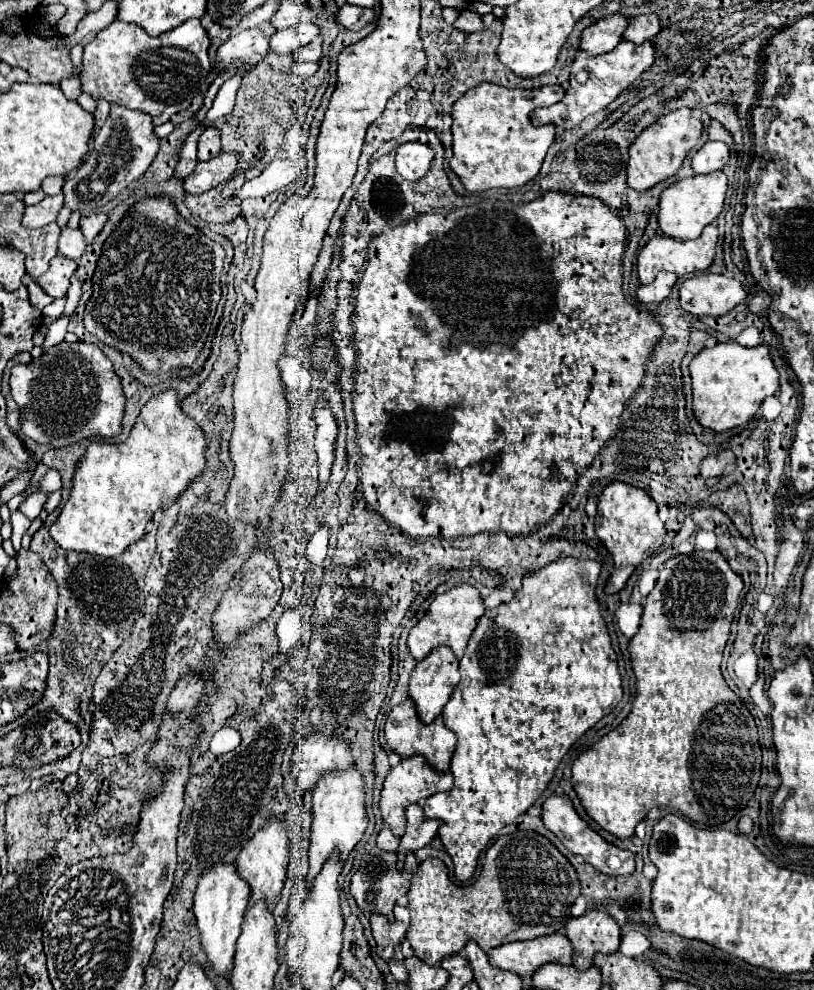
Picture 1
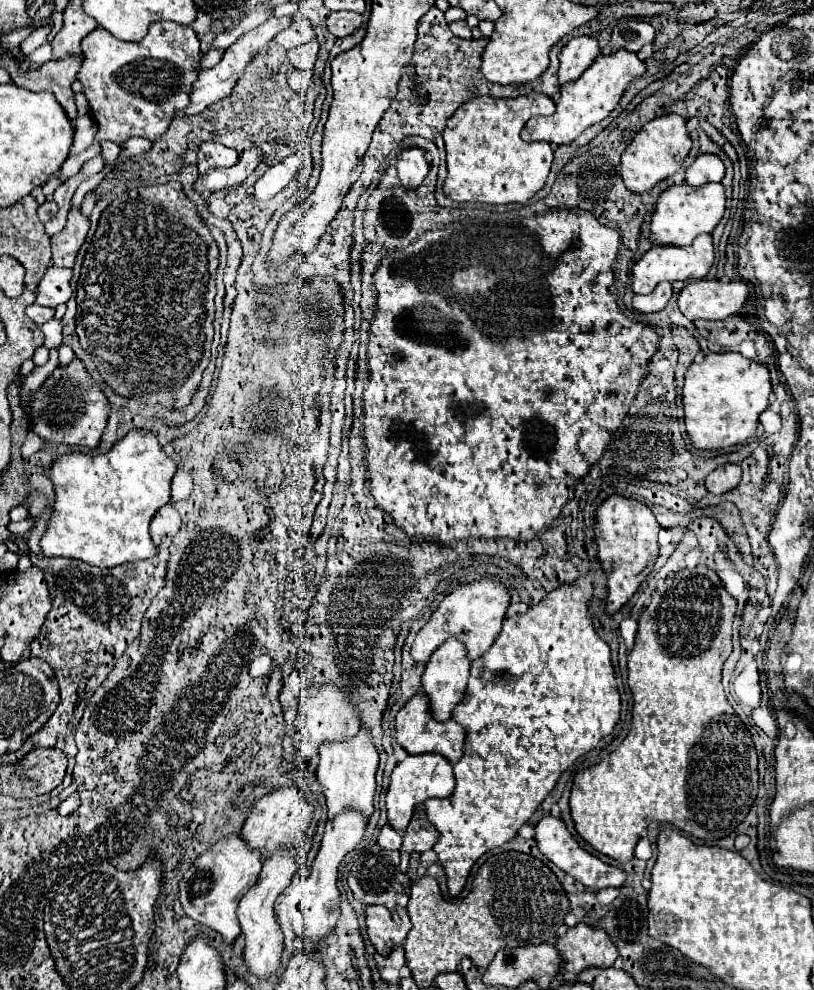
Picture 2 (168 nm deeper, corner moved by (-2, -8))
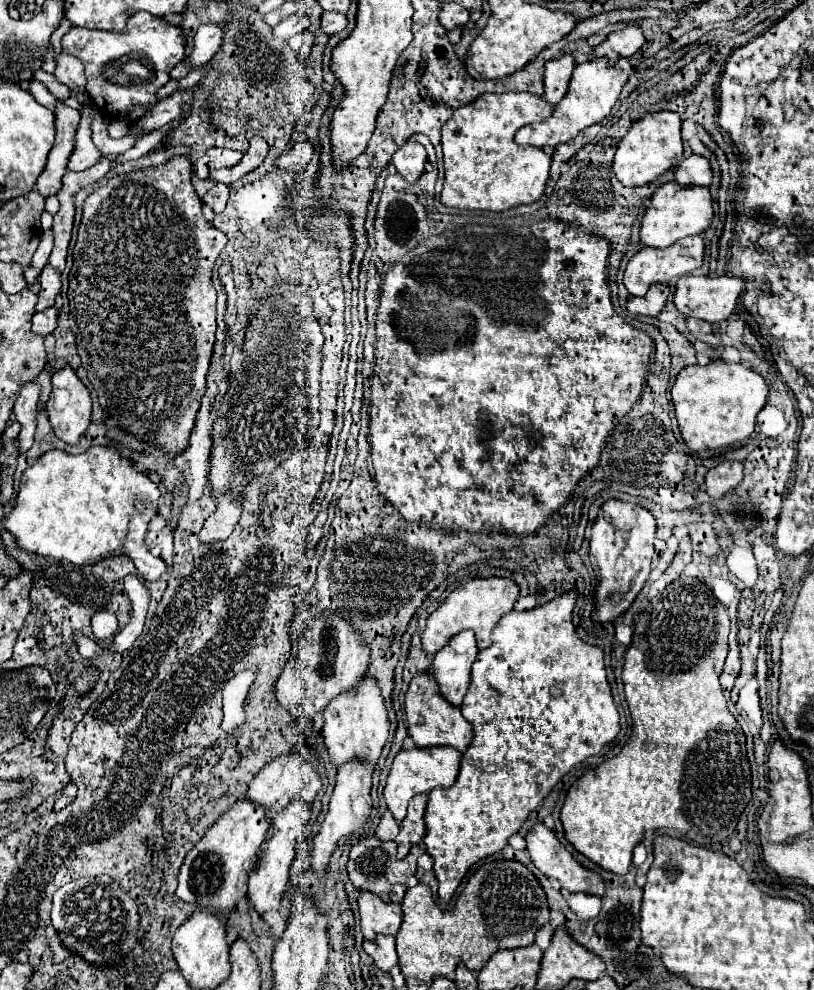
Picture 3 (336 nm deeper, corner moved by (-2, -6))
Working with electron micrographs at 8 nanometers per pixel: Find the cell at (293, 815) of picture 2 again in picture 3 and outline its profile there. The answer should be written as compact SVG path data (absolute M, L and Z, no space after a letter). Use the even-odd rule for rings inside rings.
M287 753L283 757L273 759L271 763L267 763L257 777L249 783L249 791L245 795L247 801L253 801L257 805L265 805L265 817L275 817L277 813L281 813L281 809L285 809L285 805L289 805L289 801L293 801L293 797L301 797L303 801L309 801L309 805L313 803L315 795L321 789L321 777L311 769L311 765L307 761L303 761L299 755Z

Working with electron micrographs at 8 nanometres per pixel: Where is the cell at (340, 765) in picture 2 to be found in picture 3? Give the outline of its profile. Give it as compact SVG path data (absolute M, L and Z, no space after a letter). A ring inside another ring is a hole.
M367 675L355 689L349 689L349 693L343 693L341 697L335 697L323 711L323 743L329 755L329 761L335 769L345 765L347 761L369 761L369 765L377 765L383 745L387 741L389 733L389 719L385 711L383 697L379 693L379 687L375 681Z

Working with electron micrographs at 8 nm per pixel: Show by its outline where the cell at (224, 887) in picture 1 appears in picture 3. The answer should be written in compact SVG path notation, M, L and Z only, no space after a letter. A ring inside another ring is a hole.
M245 799L237 801L227 813L217 819L217 823L185 857L179 869L179 885L175 895L185 903L197 901L201 909L205 907L209 911L229 915L237 907L239 899L247 895L247 877L257 863L267 829L269 821L265 819L261 805L253 805Z

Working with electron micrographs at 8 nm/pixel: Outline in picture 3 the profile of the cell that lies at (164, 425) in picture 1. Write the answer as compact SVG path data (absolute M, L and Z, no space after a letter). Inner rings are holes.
M91 447L81 455L69 455L61 449L51 449L43 453L33 467L23 471L15 509L9 513L3 525L15 535L17 545L29 553L67 559L75 565L89 565L107 557L127 555L145 581L157 581L167 565L161 557L151 555L151 551L145 547L145 533L151 519L157 515L159 497L159 483L151 481L147 473L137 471L133 461L123 457L121 449L117 447Z

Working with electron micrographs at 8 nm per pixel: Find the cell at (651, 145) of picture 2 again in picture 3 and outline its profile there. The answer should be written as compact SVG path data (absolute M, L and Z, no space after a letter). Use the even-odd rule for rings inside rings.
M659 111L639 119L631 131L619 141L613 159L613 173L625 187L641 187L665 171L677 167L683 161L683 141L681 141L681 119L673 111Z

